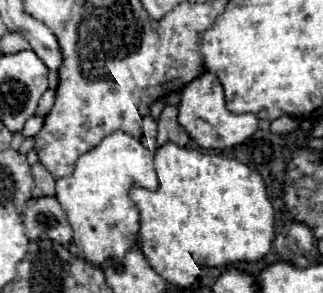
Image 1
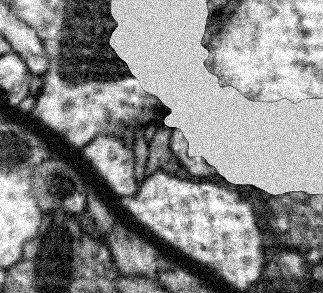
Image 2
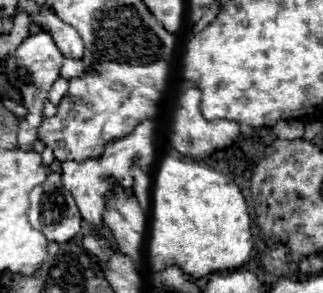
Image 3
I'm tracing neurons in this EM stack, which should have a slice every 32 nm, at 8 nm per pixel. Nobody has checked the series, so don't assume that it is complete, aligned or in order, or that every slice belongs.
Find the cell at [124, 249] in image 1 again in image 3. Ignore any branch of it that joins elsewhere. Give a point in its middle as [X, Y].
[88, 183]

